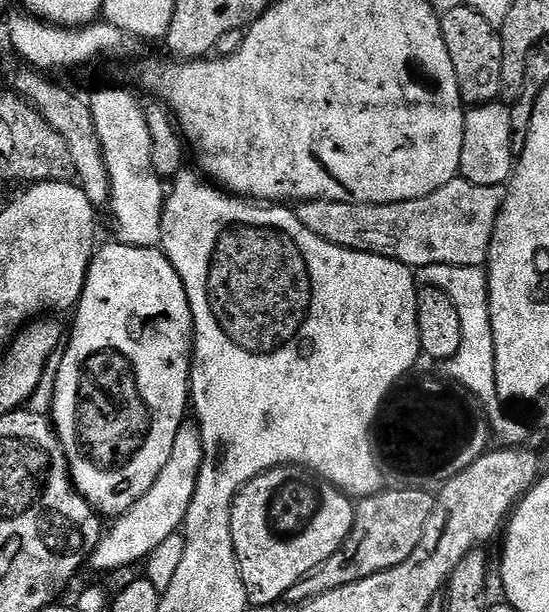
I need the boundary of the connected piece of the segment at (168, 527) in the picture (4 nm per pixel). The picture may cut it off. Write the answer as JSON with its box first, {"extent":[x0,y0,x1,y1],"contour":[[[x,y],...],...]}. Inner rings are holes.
{"extent":[90,447,201,573],"contour":[[[176,447],[173,455],[169,455],[169,463],[161,467],[161,475],[157,475],[153,487],[149,487],[149,491],[145,491],[145,495],[141,495],[141,499],[137,499],[137,503],[133,503],[133,507],[129,507],[129,511],[125,511],[112,524],[115,525],[112,529],[110,526],[104,532],[103,538],[90,555],[90,568],[107,573],[110,569],[127,569],[138,561],[146,562],[165,539],[178,534],[183,528],[189,503],[193,503],[193,491],[197,491],[200,460],[201,453],[198,448]]]}

